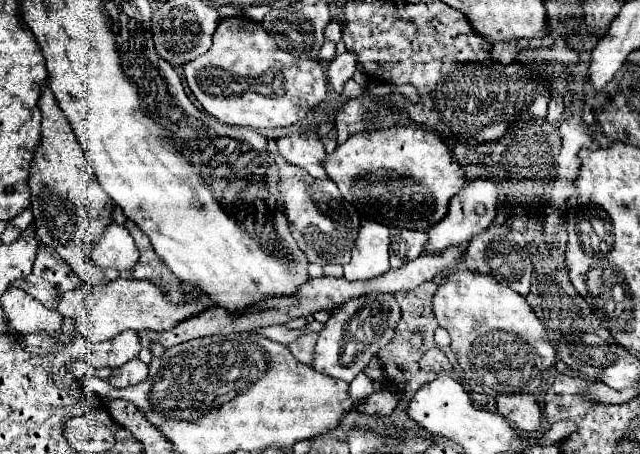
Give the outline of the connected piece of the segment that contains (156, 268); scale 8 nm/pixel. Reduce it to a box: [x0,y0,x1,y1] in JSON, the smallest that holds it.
[125,220,183,300]

